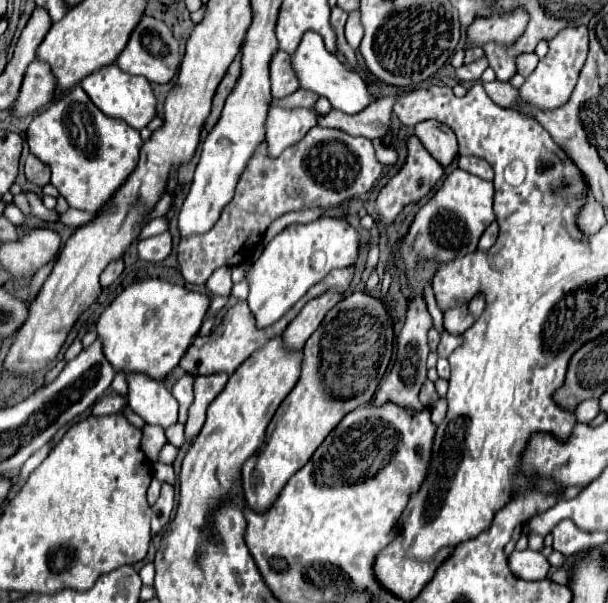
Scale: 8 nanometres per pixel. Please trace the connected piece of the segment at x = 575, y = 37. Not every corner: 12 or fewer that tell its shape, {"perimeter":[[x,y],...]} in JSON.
{"perimeter":[[586,25],[567,27],[518,89],[520,101],[556,109],[587,58]]}

